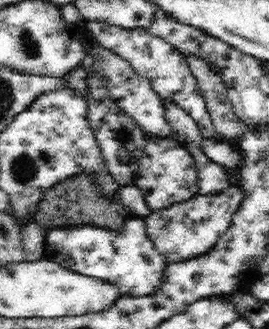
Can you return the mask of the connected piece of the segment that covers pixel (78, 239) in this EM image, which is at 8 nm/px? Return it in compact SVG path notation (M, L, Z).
M130 217L122 227L122 231L103 230L92 225L52 227L45 236L44 256L58 262L62 268L84 276L101 278L117 286L122 295L148 296L160 286L165 273L166 257L149 240L144 218Z

